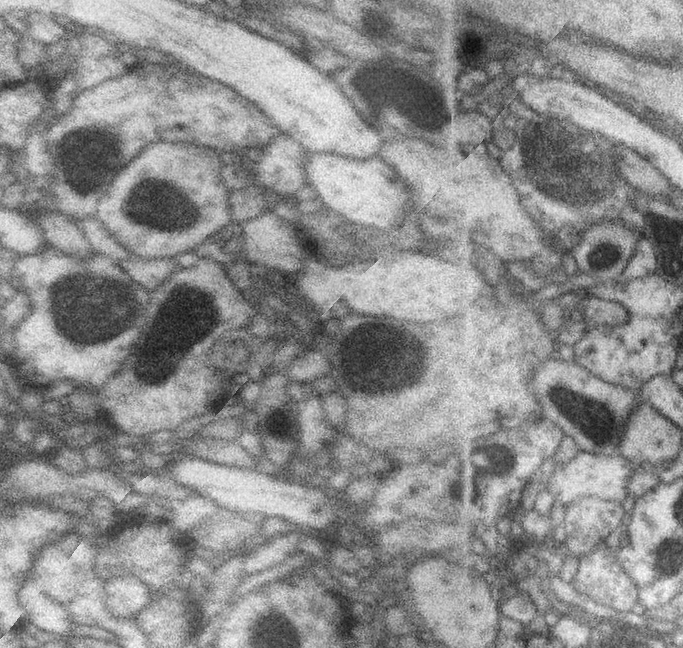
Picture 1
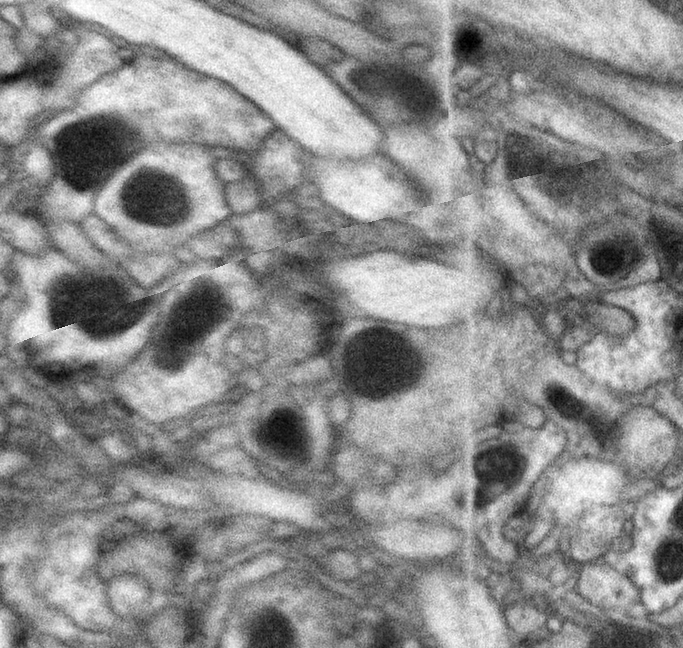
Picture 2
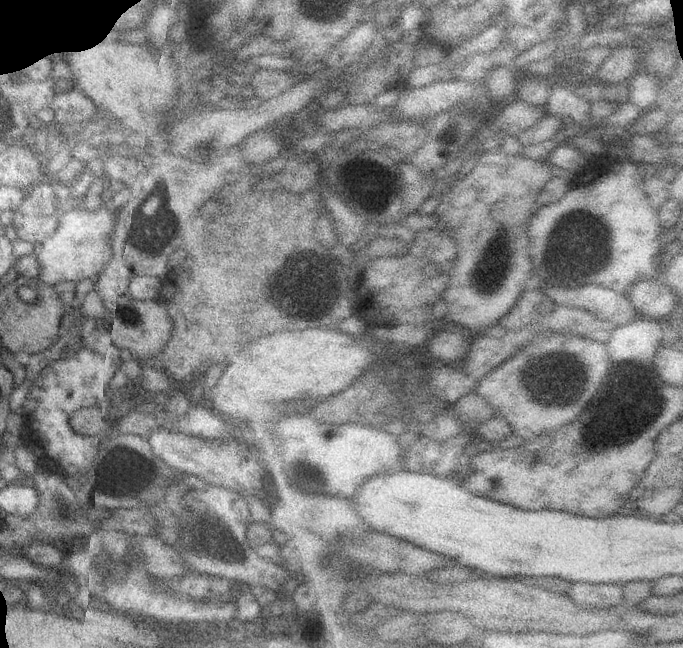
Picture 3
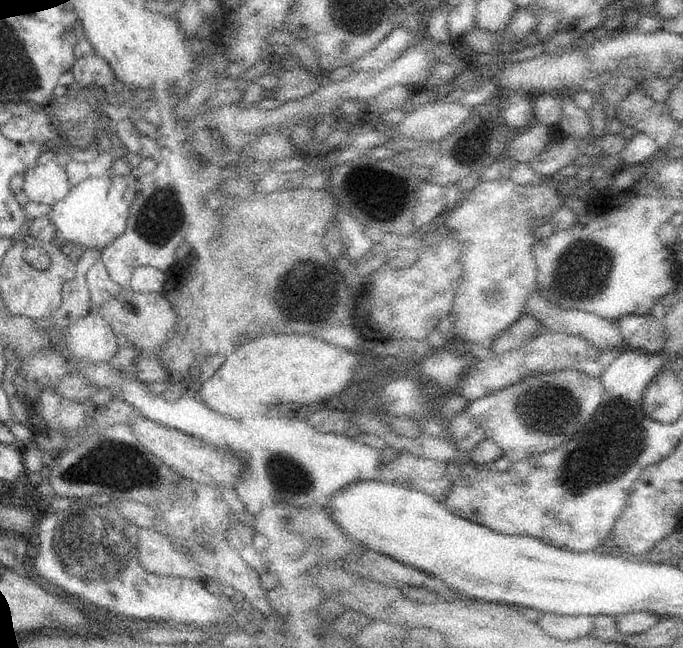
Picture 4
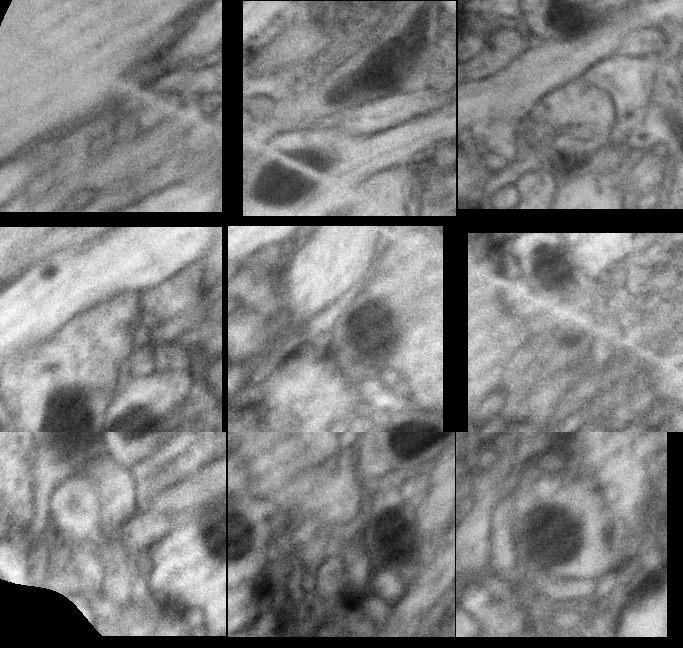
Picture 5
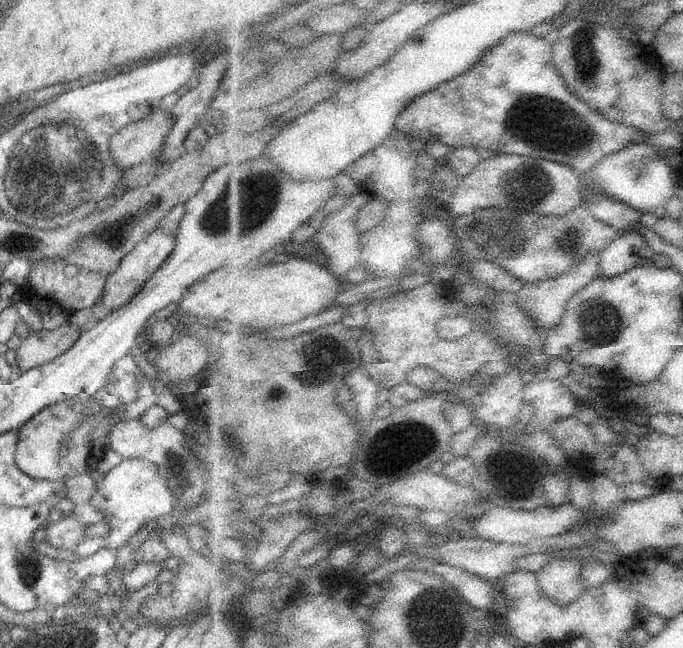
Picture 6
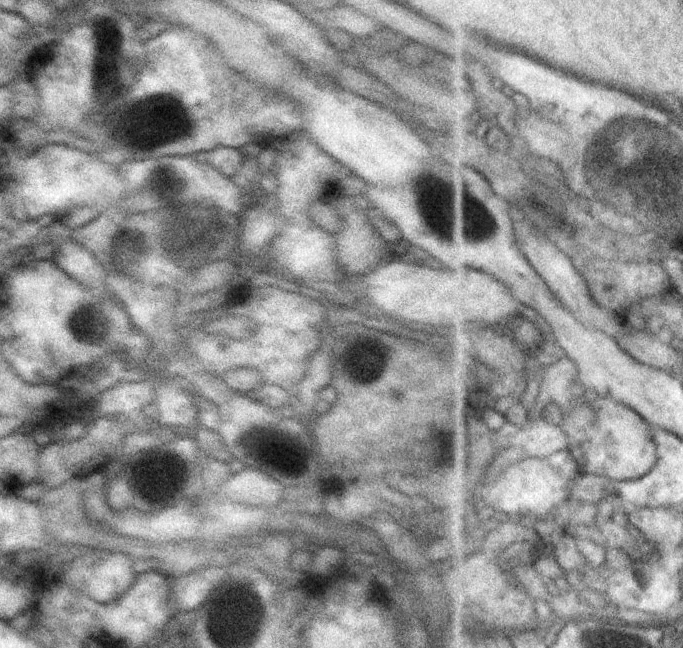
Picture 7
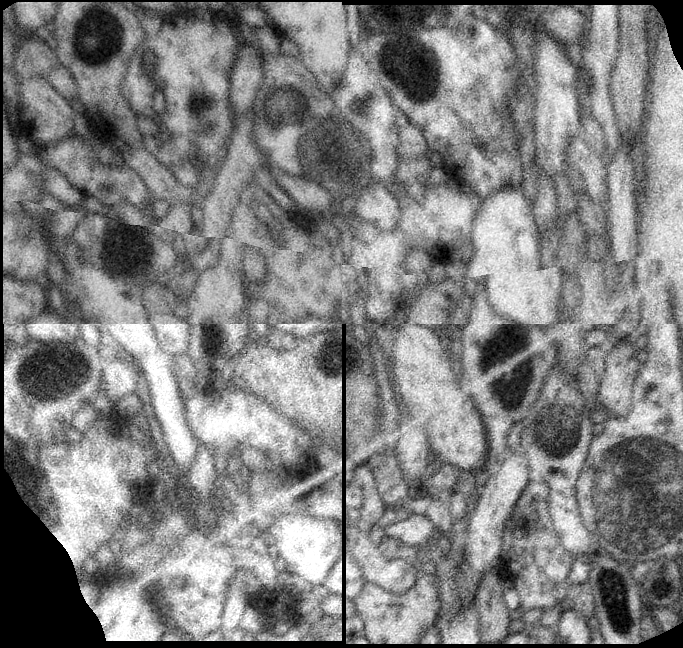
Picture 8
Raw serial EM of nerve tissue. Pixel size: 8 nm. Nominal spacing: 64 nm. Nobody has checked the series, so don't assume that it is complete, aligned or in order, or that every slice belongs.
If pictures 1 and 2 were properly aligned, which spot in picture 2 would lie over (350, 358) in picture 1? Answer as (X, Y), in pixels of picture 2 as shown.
(354, 363)

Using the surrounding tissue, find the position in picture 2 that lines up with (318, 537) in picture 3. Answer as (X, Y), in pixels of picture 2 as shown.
(429, 128)

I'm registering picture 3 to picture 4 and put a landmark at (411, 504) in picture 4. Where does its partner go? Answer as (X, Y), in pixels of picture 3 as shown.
(428, 489)

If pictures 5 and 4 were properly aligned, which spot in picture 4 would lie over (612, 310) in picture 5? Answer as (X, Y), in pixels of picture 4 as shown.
(151, 148)

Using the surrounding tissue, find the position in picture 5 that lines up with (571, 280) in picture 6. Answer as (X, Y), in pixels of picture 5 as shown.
(202, 491)

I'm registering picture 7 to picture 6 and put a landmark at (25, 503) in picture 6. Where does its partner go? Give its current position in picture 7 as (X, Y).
(648, 503)

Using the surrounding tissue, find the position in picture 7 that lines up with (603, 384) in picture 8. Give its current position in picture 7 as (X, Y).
(524, 146)

